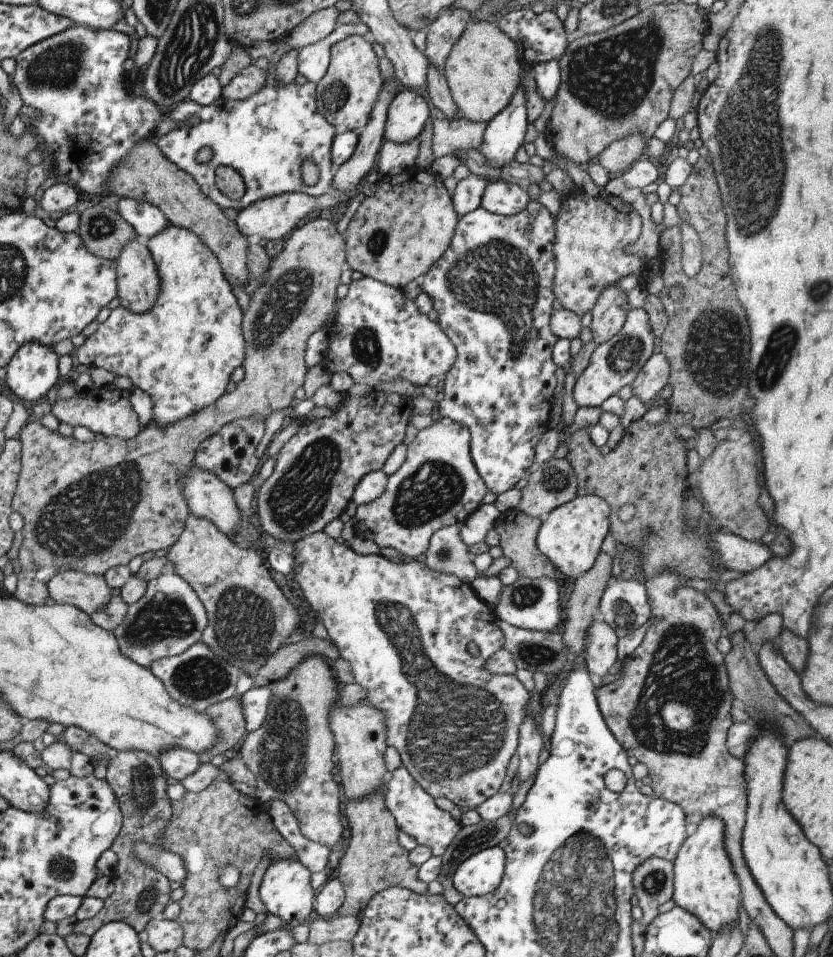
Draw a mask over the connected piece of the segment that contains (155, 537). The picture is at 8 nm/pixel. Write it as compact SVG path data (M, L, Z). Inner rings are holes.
M326 214L317 217L316 219L309 219L305 221L303 226L295 227L289 238L283 245L280 254L270 261L269 268L264 272L262 279L253 284L247 291L248 305L245 310L241 311L241 336L245 345L245 354L243 362L239 366L243 369L243 378L235 384L234 391L229 393L225 392L221 398L205 408L201 408L195 414L189 414L189 418L177 420L167 428L159 428L157 424L151 421L145 428L139 431L137 436L128 439L127 441L113 439L112 437L101 438L99 441L89 441L86 443L75 440L73 436L61 436L57 431L50 431L45 428L38 421L30 422L24 425L20 431L17 432L19 444L21 444L21 466L18 474L18 479L15 487L15 494L13 494L11 508L12 512L17 512L21 515L23 520L22 532L23 540L19 544L17 550L17 562L19 562L18 571L16 574L16 590L13 593L13 598L24 602L25 604L33 604L33 606L43 606L45 598L48 596L47 584L57 573L63 570L81 571L88 575L104 575L109 568L115 566L123 566L133 560L135 556L152 555L157 550L167 550L171 548L177 538L181 534L185 526L185 518L188 516L187 502L183 500L183 476L187 474L187 466L193 458L195 448L201 444L201 441L214 432L217 432L225 424L239 420L239 418L249 418L249 416L261 416L263 420L269 417L271 413L279 410L286 412L294 404L293 392L301 387L306 373L305 364L303 363L303 355L305 352L305 341L312 332L315 332L325 320L331 316L333 308L335 308L335 290L339 286L339 275L345 267L344 260L344 241L341 234L337 231L336 225L331 222Z

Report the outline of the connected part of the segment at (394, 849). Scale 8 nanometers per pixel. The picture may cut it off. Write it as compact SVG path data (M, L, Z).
M385 787L377 788L369 798L357 798L357 802L345 804L349 822L349 843L335 870L335 878L344 888L344 899L335 918L355 916L361 918L362 908L370 898L389 886L401 887L417 894L426 892L426 884L417 878L417 866L409 862L409 850L400 847L397 840L397 826L383 800Z

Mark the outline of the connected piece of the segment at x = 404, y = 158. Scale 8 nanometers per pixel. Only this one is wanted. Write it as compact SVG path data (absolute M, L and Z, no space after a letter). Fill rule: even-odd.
M419 136L411 142L395 144L383 140L376 155L375 171L380 177L390 177L402 170L415 166L414 162L419 148Z

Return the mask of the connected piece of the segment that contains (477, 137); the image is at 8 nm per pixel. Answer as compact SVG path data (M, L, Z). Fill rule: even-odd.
M465 118L459 120L439 120L433 122L431 138L432 154L439 158L444 154L465 156L467 150L479 150L483 132L489 122L471 122Z

